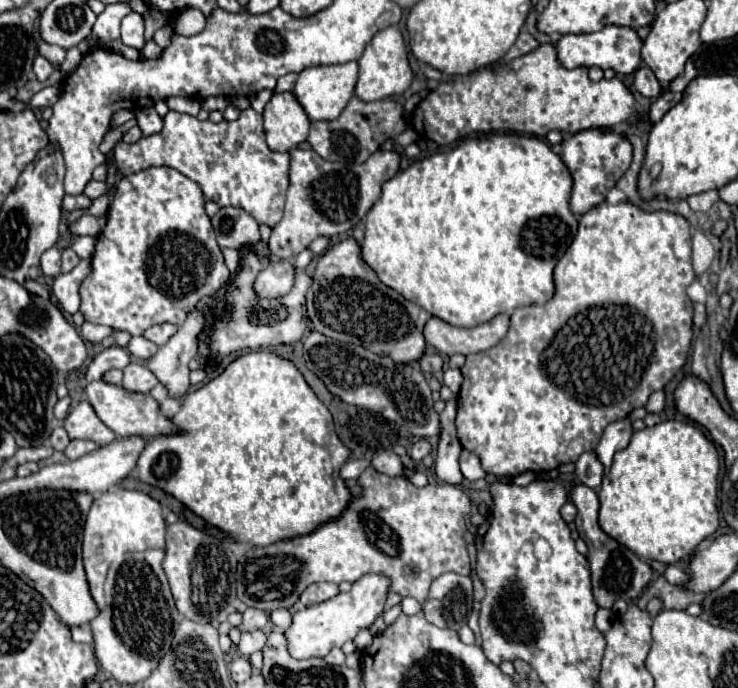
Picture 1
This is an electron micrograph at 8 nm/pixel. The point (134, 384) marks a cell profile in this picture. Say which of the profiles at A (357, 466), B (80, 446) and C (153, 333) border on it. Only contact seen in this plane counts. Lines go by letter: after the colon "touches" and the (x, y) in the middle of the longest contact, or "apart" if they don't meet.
A: apart
B: apart
C: apart

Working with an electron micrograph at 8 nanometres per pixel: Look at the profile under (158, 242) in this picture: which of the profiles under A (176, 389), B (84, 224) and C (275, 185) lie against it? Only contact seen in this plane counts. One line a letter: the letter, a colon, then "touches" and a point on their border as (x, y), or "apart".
A: touches (188, 315)
B: touches (104, 225)
C: touches (177, 171)

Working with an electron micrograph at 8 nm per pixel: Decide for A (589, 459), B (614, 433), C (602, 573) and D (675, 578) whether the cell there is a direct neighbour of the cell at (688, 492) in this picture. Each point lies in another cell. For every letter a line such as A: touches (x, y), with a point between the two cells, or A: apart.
A: touches (601, 481)
B: touches (618, 451)
C: touches (613, 537)
D: touches (674, 563)

